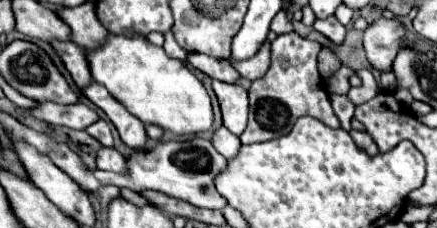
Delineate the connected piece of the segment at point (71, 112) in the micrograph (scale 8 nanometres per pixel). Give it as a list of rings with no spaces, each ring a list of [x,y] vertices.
[[[39,103],[39,107],[31,109],[31,115],[35,115],[41,121],[47,121],[51,125],[63,125],[69,129],[87,129],[95,121],[99,121],[99,115],[89,109],[83,103],[75,105],[57,105],[57,103]]]

